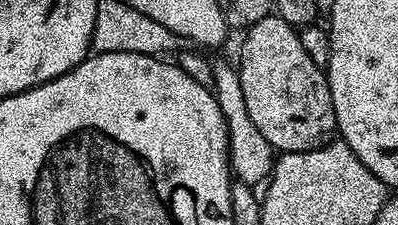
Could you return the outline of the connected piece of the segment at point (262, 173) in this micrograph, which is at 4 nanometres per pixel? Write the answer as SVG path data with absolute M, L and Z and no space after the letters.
M214 56L211 61L213 75L213 92L224 115L228 127L229 163L236 180L252 187L264 184L273 171L276 162L272 145L254 125L247 112L246 101L243 98L243 89L240 72L223 57Z

